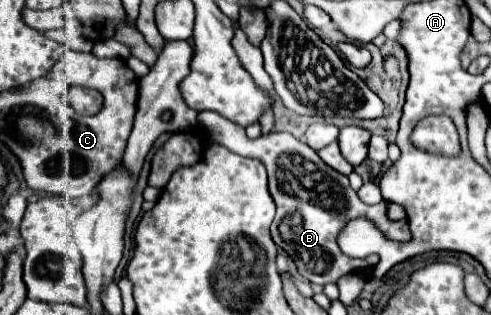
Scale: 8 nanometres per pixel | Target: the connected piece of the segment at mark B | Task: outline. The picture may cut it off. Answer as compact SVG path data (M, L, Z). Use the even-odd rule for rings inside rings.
M205 110L199 112L199 122L205 126L205 130L211 134L211 138L217 144L223 144L225 148L245 154L251 158L259 158L269 174L269 192L277 204L277 216L271 224L271 236L273 242L283 248L297 264L297 270L303 278L307 278L313 284L329 284L337 282L341 276L375 266L377 256L367 258L349 258L337 248L337 232L343 228L349 218L355 216L369 216L383 234L391 240L409 240L409 224L407 220L394 222L387 216L387 200L381 200L379 204L365 204L357 196L357 192L349 186L349 180L329 168L315 150L311 150L305 142L297 140L289 132L269 132L265 136L259 136L255 140L245 136L245 130L239 124L233 124L231 120L223 118L217 112ZM301 214L301 216L291 216Z

